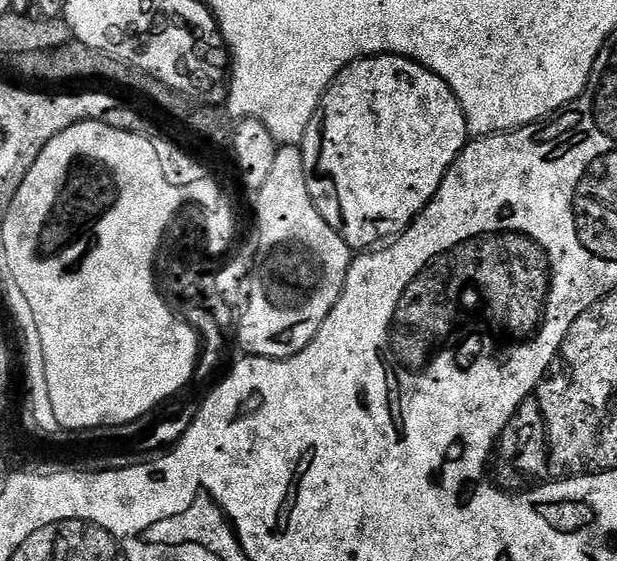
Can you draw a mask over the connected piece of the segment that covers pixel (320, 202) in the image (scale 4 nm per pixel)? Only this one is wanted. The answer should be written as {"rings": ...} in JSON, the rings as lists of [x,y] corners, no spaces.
{"rings":[[[384,53],[376,57],[359,57],[348,67],[344,67],[336,75],[336,79],[328,87],[322,97],[318,109],[308,123],[306,133],[302,136],[300,148],[304,159],[304,175],[308,183],[308,195],[312,195],[312,203],[322,218],[344,239],[344,243],[354,251],[370,251],[404,232],[416,217],[422,213],[423,207],[436,195],[444,175],[452,167],[452,163],[462,153],[462,148],[468,144],[471,136],[466,125],[464,111],[444,79],[440,79],[431,69],[425,69],[418,61],[407,57],[398,57],[395,53]]]}

